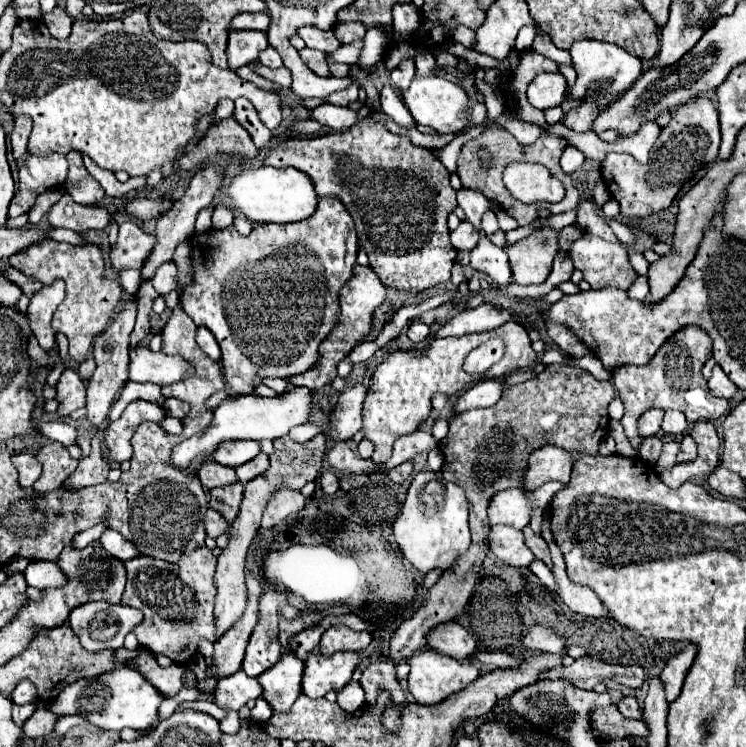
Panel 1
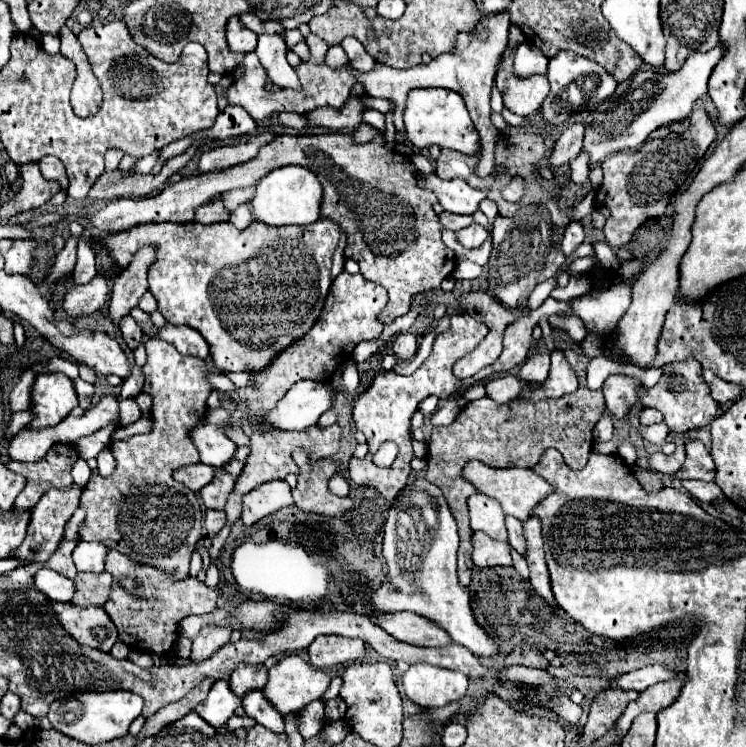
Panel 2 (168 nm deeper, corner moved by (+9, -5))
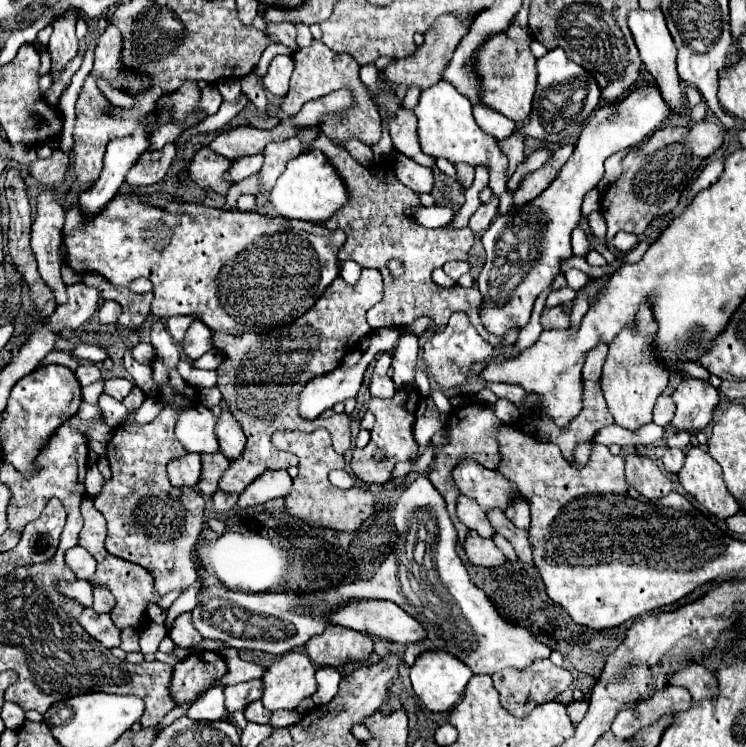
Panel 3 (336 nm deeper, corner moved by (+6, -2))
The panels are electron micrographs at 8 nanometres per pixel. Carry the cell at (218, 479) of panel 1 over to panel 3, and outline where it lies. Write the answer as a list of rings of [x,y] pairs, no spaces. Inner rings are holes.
[[[188,454],[168,464],[168,478],[172,486],[196,486],[200,476],[202,476],[202,460],[198,454]]]

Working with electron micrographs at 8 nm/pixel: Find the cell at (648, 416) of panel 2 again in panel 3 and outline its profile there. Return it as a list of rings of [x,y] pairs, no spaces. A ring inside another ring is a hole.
[[[660,396],[656,400],[656,406],[654,406],[654,424],[668,426],[672,416],[674,416],[674,410],[676,410],[676,406],[674,406],[672,398],[670,396]]]

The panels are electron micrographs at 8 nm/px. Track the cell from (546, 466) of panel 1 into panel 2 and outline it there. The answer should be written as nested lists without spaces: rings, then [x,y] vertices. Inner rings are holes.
[[[469,461],[463,467],[461,477],[465,477],[471,485],[475,485],[479,493],[497,499],[501,503],[501,509],[505,509],[505,515],[513,515],[521,521],[527,521],[531,509],[553,491],[553,487],[545,483],[545,479],[535,475],[533,469],[493,469],[481,461]]]

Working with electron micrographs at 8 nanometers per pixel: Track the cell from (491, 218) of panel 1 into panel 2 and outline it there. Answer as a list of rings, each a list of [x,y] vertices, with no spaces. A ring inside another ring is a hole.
[[[447,211],[439,213],[437,219],[439,219],[439,223],[445,229],[451,229],[451,231],[459,231],[459,229],[467,227],[469,223],[473,223],[473,217],[471,215],[453,215],[453,213],[447,213]]]

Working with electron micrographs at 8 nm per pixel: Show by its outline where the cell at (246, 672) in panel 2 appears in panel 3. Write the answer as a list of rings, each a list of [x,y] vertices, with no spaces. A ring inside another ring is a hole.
[[[260,678],[242,682],[242,684],[234,684],[234,686],[226,686],[224,694],[226,694],[226,708],[232,714],[234,710],[244,710],[252,700],[260,700],[264,692],[264,684]]]

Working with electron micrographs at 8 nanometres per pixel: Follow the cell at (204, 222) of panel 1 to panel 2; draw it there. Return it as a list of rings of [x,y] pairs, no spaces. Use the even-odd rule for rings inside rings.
[[[215,197],[213,201],[209,201],[207,205],[201,205],[195,213],[195,221],[209,225],[209,223],[217,223],[217,221],[229,221],[231,213],[229,209],[223,205],[221,197]]]

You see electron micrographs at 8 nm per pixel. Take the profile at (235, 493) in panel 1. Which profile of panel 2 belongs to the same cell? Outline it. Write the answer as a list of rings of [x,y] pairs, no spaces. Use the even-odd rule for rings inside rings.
[[[217,467],[213,481],[207,483],[207,487],[199,491],[199,495],[205,501],[205,507],[221,511],[225,507],[229,493],[233,491],[233,485],[235,485],[235,479],[223,467]]]

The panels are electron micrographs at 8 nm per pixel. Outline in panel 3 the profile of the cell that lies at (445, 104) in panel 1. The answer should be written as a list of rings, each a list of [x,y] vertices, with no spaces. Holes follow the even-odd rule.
[[[438,82],[434,86],[430,86],[428,90],[422,90],[420,100],[414,108],[414,114],[418,118],[418,140],[422,146],[422,152],[428,156],[442,156],[446,160],[450,160],[452,164],[458,162],[466,162],[466,164],[486,164],[490,166],[490,188],[492,192],[498,196],[499,215],[510,212],[512,208],[512,194],[506,188],[506,180],[504,180],[504,164],[508,164],[508,160],[504,160],[504,154],[498,148],[498,142],[488,136],[474,120],[472,116],[472,104],[466,96],[462,96],[450,82]]]

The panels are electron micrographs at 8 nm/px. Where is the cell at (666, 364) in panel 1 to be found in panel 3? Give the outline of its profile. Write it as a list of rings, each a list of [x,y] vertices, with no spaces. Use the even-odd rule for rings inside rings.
[[[682,378],[672,392],[676,414],[672,418],[674,428],[696,432],[712,422],[714,408],[720,402],[718,390],[700,378]]]

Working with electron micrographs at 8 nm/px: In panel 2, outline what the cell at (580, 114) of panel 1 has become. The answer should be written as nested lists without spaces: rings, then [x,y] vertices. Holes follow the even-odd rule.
[[[575,123],[563,131],[563,135],[557,139],[553,153],[549,157],[551,167],[561,167],[569,163],[573,157],[577,157],[583,149],[583,131],[585,127],[581,123]]]

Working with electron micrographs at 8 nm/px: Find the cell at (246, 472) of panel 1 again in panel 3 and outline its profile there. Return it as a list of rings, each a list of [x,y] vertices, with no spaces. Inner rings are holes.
[[[226,408],[222,410],[222,416],[218,418],[216,436],[220,440],[220,452],[228,460],[240,458],[240,454],[242,454],[242,450],[246,446],[246,436],[244,436],[240,424],[234,420],[234,416]]]

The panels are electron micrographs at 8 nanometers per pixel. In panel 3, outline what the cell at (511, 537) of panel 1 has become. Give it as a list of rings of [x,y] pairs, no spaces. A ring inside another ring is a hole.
[[[470,530],[466,536],[466,556],[476,566],[500,566],[506,562],[504,552],[494,544],[492,538],[482,538],[476,530]]]

